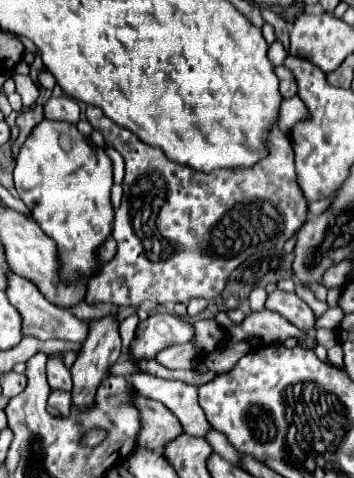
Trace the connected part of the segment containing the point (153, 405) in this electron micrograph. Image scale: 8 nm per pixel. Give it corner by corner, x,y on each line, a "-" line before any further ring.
136,390
132,394
132,402
138,408
140,422
142,422
142,430
138,432
138,438
136,438
136,444
140,448
160,452
166,442
182,434
180,422
174,418
174,414
164,404
156,400
148,400

